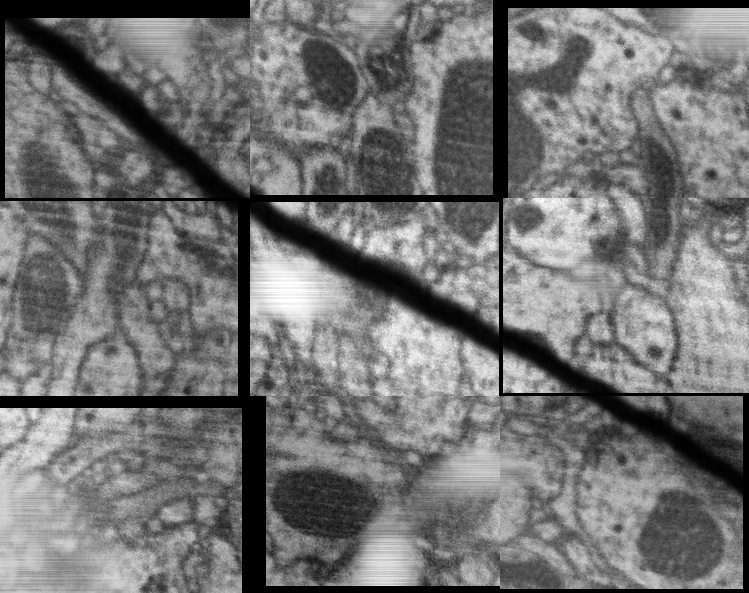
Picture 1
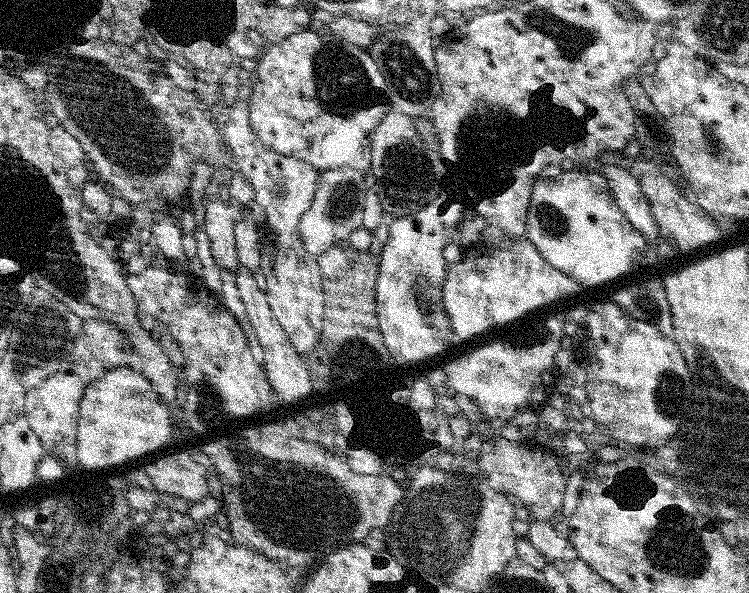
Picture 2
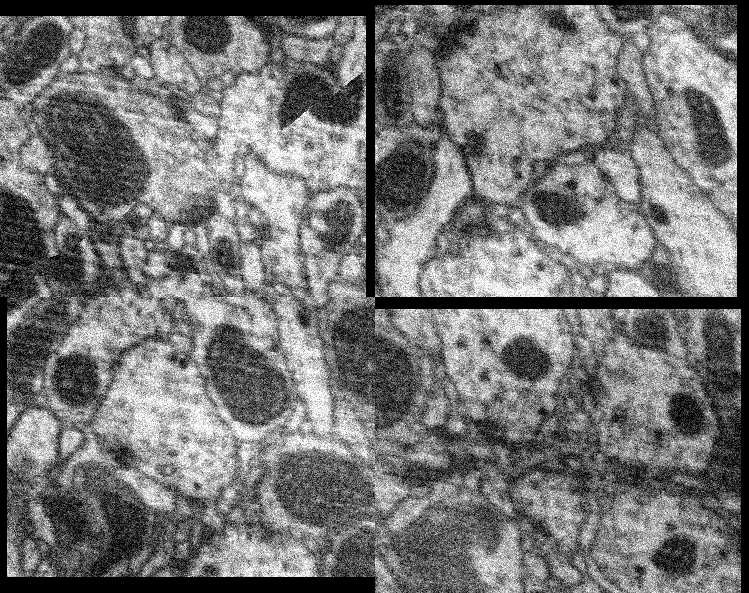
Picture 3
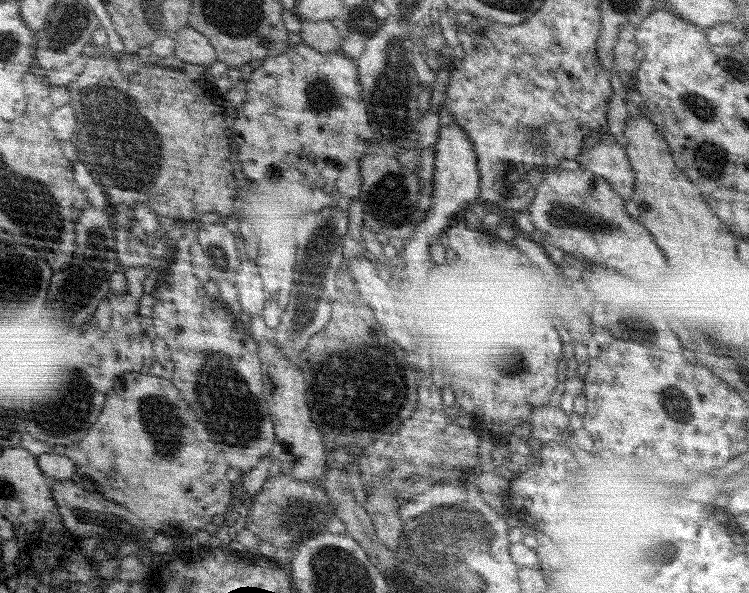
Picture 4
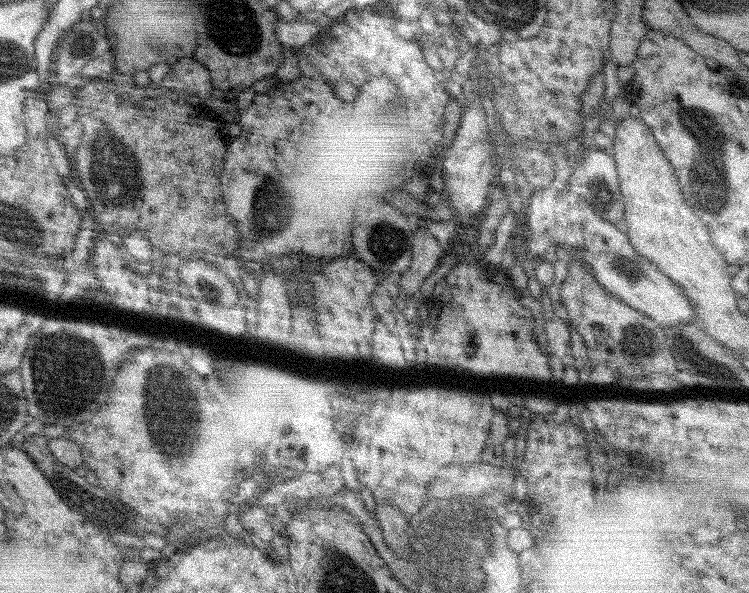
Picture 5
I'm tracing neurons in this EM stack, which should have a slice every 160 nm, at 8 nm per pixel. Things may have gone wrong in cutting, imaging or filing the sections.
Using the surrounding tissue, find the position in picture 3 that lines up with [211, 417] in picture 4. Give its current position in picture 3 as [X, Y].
[232, 392]

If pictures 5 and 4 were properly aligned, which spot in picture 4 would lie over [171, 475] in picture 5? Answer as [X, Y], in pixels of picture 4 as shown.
[169, 490]

